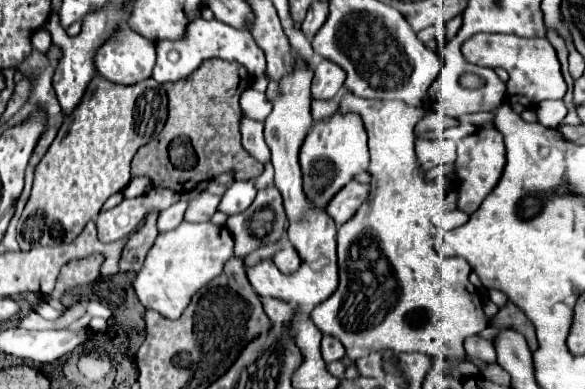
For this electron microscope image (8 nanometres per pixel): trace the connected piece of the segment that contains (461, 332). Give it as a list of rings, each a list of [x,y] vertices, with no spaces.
[[[350,91],[340,101],[340,113],[356,113],[362,117],[368,133],[370,165],[368,173],[374,175],[374,193],[366,205],[358,209],[350,223],[338,229],[338,271],[340,285],[336,293],[324,303],[316,305],[310,313],[314,325],[324,333],[336,337],[344,347],[350,361],[366,357],[380,349],[400,353],[422,353],[440,359],[464,359],[464,339],[478,335],[488,327],[488,317],[482,311],[482,299],[476,287],[468,281],[470,265],[456,257],[442,257],[436,251],[436,237],[432,235],[432,213],[442,211],[448,203],[456,203],[456,189],[446,179],[426,181],[418,173],[414,153],[414,127],[426,115],[420,107],[410,107],[402,101],[364,99]]]

